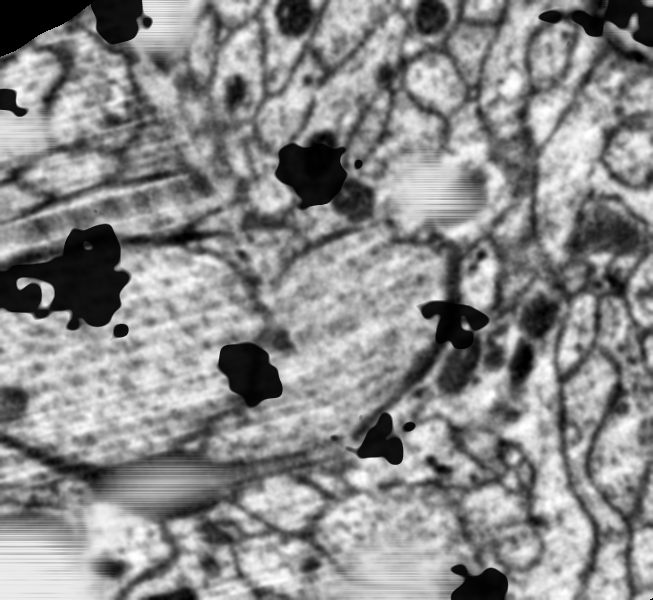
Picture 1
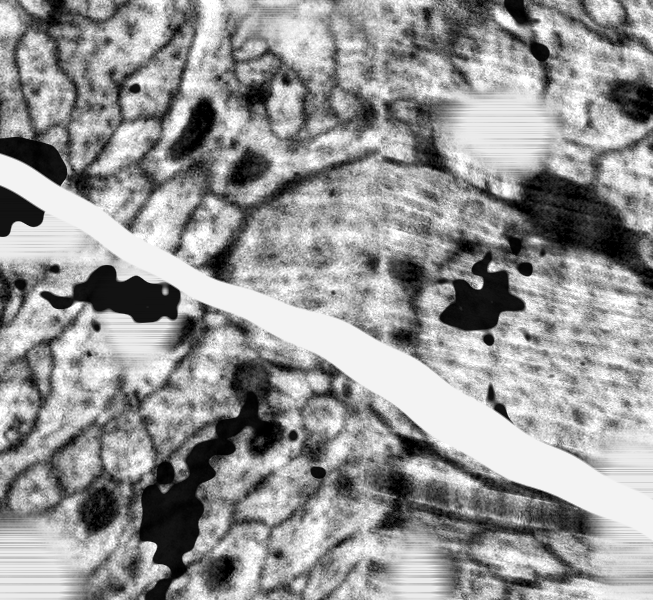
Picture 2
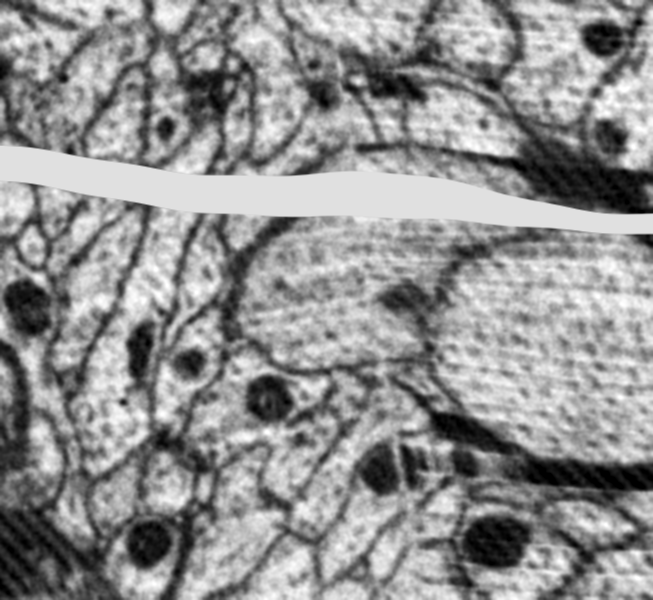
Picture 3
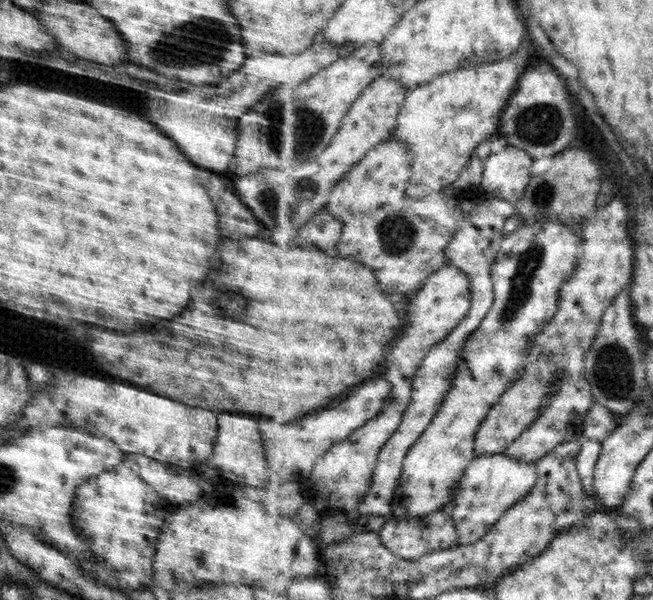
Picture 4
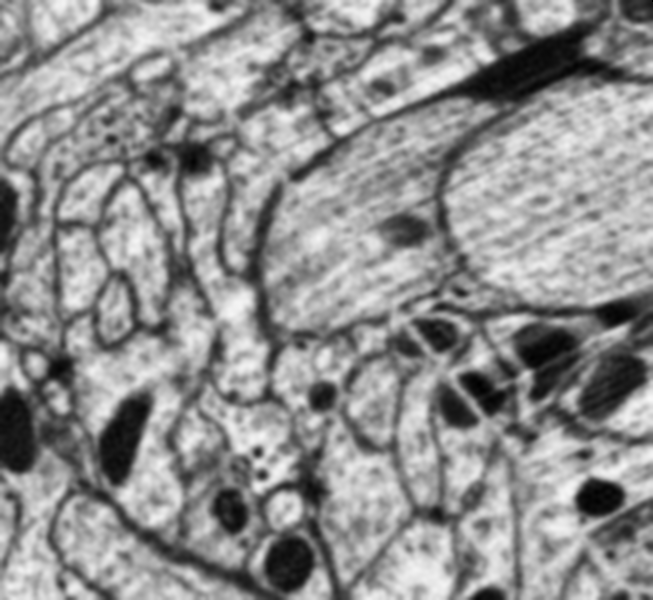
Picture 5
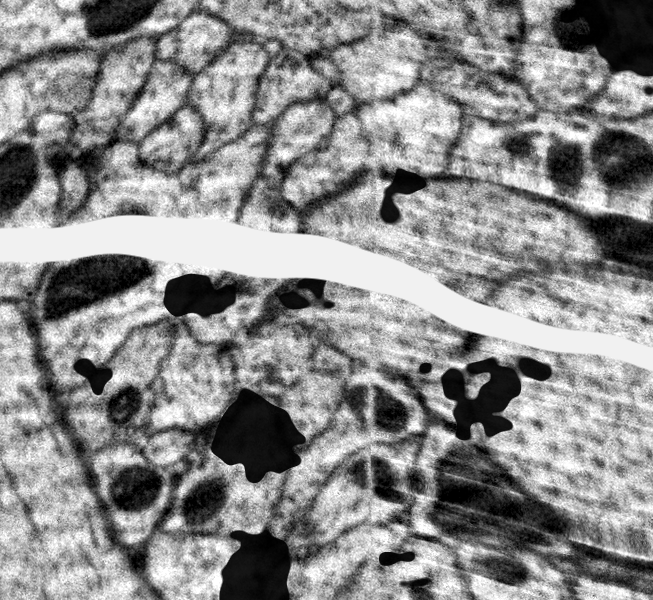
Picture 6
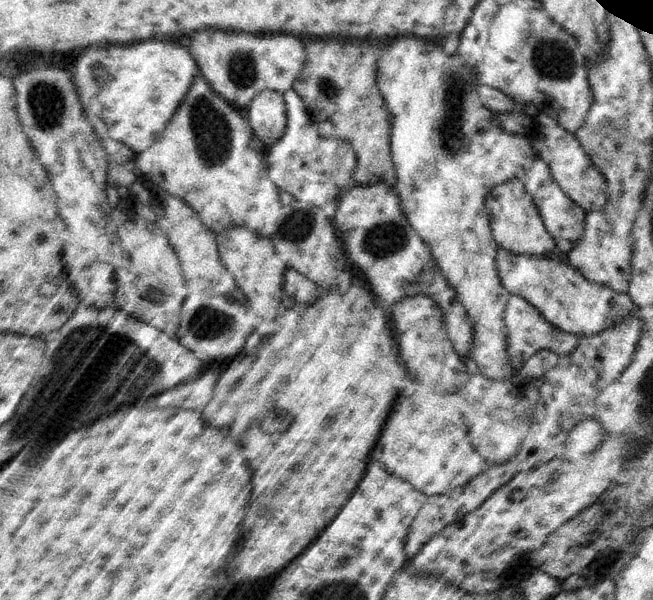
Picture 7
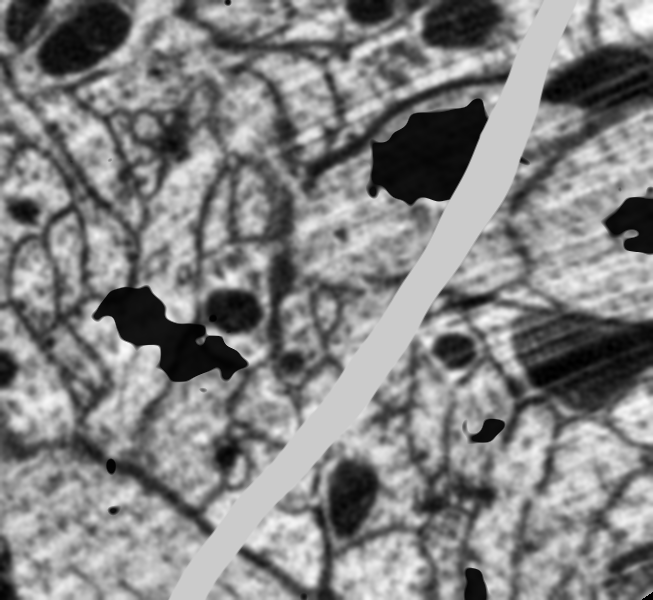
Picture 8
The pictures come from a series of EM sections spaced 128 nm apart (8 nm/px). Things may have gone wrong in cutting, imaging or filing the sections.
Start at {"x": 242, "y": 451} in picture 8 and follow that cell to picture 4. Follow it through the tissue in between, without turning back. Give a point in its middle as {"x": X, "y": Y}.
{"x": 505, "y": 175}

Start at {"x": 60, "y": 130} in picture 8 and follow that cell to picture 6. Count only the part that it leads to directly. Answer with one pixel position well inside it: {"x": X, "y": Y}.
{"x": 223, "y": 96}

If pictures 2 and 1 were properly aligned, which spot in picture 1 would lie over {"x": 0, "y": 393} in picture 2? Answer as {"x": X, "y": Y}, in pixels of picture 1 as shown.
{"x": 571, "y": 76}

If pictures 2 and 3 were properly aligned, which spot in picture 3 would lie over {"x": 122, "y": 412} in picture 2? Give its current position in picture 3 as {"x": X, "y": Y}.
{"x": 147, "y": 456}

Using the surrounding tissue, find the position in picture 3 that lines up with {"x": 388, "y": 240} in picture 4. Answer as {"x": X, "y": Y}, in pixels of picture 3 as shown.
{"x": 277, "y": 392}

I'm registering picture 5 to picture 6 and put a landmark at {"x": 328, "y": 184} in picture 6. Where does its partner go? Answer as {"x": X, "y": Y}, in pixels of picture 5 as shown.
{"x": 263, "y": 228}

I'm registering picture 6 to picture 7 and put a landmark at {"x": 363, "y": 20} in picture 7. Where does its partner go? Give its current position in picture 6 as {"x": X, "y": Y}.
{"x": 51, "y": 398}

